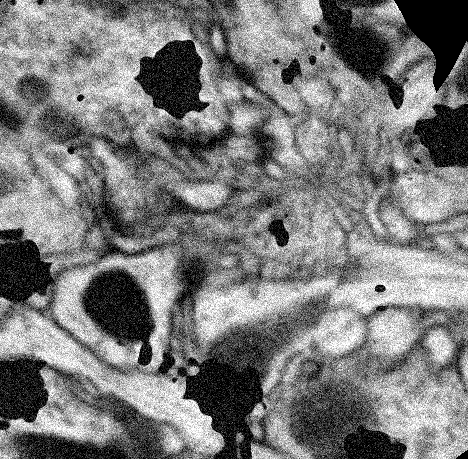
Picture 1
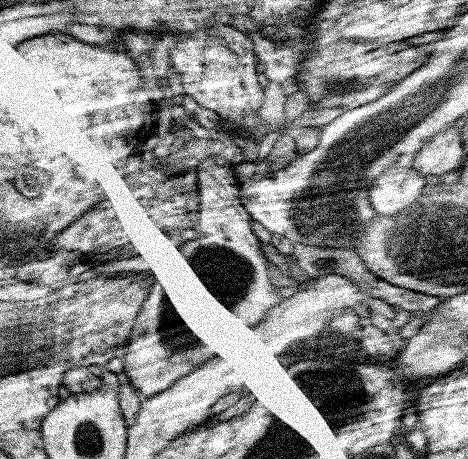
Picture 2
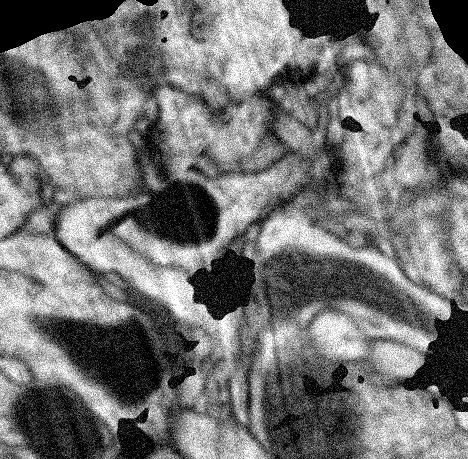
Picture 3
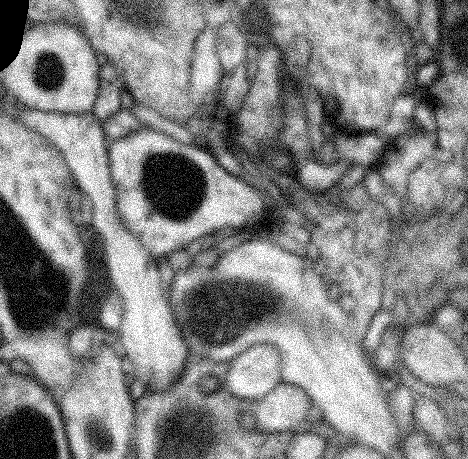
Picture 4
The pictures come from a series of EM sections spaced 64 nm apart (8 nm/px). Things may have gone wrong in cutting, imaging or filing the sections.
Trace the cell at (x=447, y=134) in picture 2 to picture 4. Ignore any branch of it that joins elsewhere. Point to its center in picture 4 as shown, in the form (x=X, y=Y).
(x=280, y=410)

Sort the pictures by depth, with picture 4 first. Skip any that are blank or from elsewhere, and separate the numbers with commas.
4, 1, 3, 2

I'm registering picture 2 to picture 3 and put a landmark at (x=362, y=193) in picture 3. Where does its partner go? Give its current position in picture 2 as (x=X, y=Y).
(x=268, y=121)

